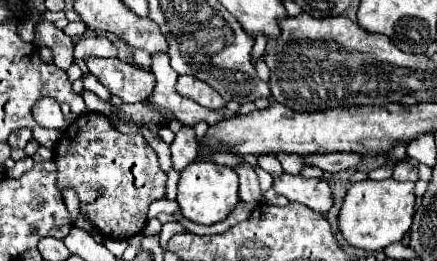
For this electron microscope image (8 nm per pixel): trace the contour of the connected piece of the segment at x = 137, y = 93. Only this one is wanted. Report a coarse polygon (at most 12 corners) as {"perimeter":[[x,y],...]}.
{"perimeter":[[86,57],[86,67],[124,103],[152,95],[154,75],[120,59]]}

